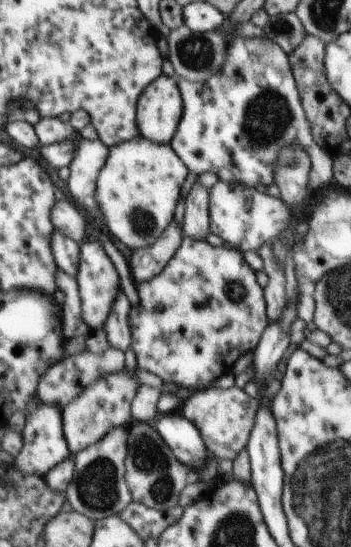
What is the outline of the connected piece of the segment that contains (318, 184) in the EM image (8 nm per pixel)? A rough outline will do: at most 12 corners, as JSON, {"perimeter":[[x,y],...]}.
{"perimeter":[[231,39],[203,84],[179,78],[170,144],[191,173],[274,183],[279,152],[334,183],[288,55]]}

